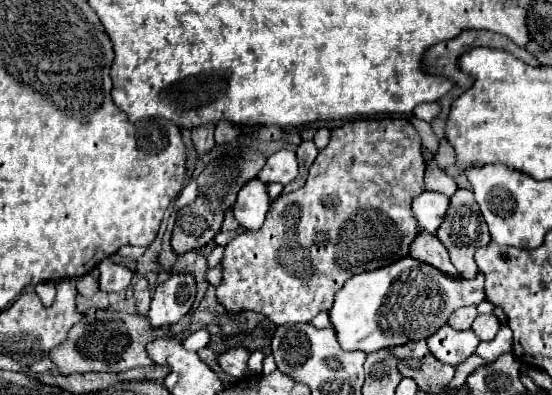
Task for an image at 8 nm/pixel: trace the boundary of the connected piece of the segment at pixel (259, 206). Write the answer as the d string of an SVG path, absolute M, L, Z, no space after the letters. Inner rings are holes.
M250 179L238 193L238 199L232 207L236 221L246 229L260 229L264 217L270 209L270 197L266 193L266 183Z

